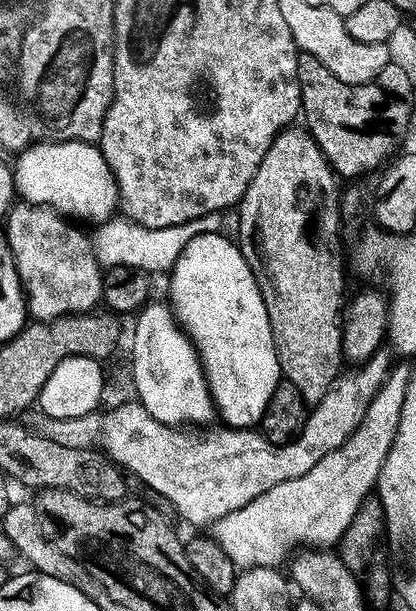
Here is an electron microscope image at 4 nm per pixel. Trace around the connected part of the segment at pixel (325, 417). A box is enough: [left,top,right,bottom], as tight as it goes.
[101,350,393,526]

